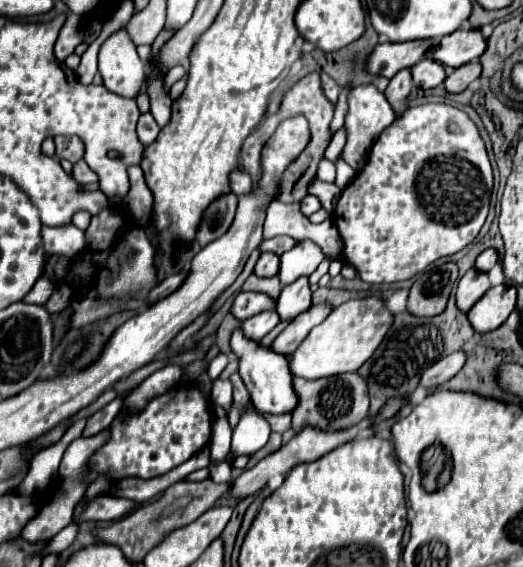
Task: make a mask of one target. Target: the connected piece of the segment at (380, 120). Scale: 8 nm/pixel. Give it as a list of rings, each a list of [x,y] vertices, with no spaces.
[[[360,84],[360,86],[356,86],[348,94],[348,106],[350,106],[350,110],[348,110],[346,122],[344,122],[344,126],[348,130],[348,140],[346,140],[346,146],[342,150],[342,160],[346,164],[350,164],[354,170],[360,170],[364,166],[364,162],[366,162],[366,156],[368,156],[372,144],[380,136],[382,128],[392,124],[396,114],[392,112],[392,106],[386,100],[386,96],[374,84]]]

